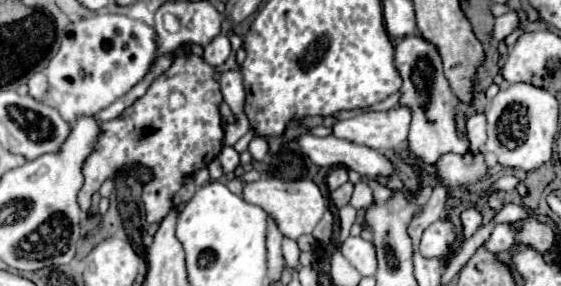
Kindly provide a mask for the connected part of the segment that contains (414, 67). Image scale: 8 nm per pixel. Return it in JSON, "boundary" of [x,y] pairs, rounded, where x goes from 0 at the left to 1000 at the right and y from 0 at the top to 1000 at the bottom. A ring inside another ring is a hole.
{"boundary":[[[750,119],[711,133],[711,147],[704,147],[704,231],[718,273],[715,364],[736,385],[729,455],[729,531],[758,573],[775,573],[779,552],[793,531],[829,538],[836,524],[836,490],[815,476],[811,343],[790,259],[790,217],[786,189],[779,189],[779,161],[750,133]]]}

